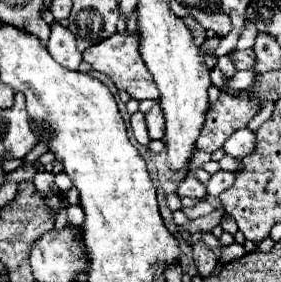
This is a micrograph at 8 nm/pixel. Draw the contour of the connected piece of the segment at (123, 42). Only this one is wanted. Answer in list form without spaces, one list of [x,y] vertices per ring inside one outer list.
[[[115,33],[109,39],[103,39],[101,43],[93,45],[91,49],[85,49],[83,59],[97,71],[105,73],[119,91],[127,91],[133,99],[159,99],[159,89],[151,77],[151,73],[147,71],[145,63],[141,61],[139,55],[139,37],[137,35],[129,35],[129,33]]]

